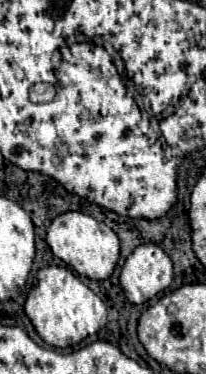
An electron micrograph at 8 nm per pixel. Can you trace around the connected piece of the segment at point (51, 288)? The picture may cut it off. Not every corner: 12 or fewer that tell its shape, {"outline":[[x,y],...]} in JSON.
{"outline":[[68,267],[36,273],[24,313],[52,347],[106,325],[106,305]]}

